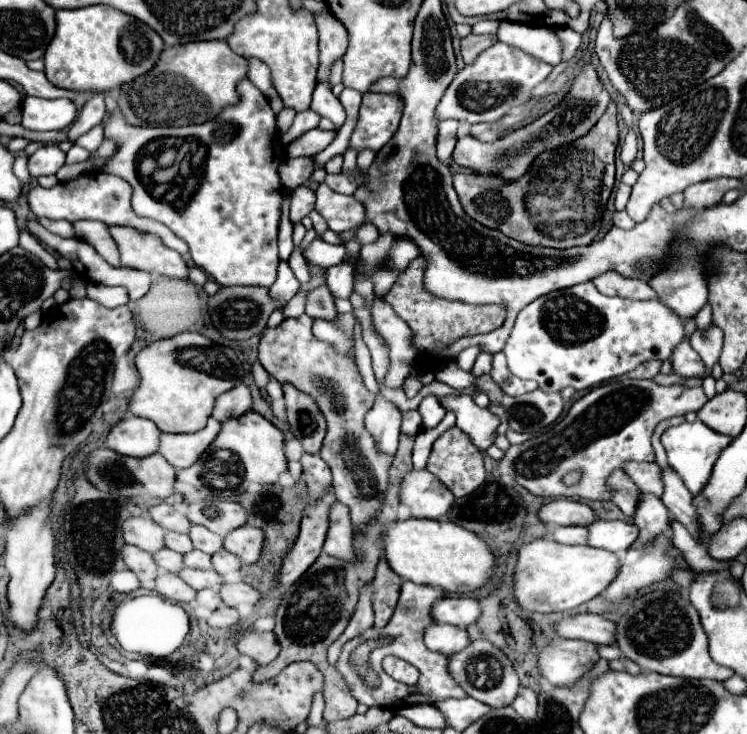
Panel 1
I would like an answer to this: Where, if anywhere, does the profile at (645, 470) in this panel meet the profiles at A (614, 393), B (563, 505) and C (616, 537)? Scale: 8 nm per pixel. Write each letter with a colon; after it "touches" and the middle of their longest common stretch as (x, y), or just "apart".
A: touches (636, 460)
B: apart
C: apart

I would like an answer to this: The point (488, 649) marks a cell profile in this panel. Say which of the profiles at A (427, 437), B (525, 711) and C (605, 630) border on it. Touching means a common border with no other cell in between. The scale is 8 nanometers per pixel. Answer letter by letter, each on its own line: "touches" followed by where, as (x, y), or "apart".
A: apart
B: touches (516, 696)
C: apart

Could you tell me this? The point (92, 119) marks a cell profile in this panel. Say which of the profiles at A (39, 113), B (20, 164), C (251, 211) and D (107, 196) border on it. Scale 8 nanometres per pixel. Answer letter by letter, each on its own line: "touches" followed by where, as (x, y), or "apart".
A: touches (74, 120)
B: apart
C: touches (104, 102)
D: apart

